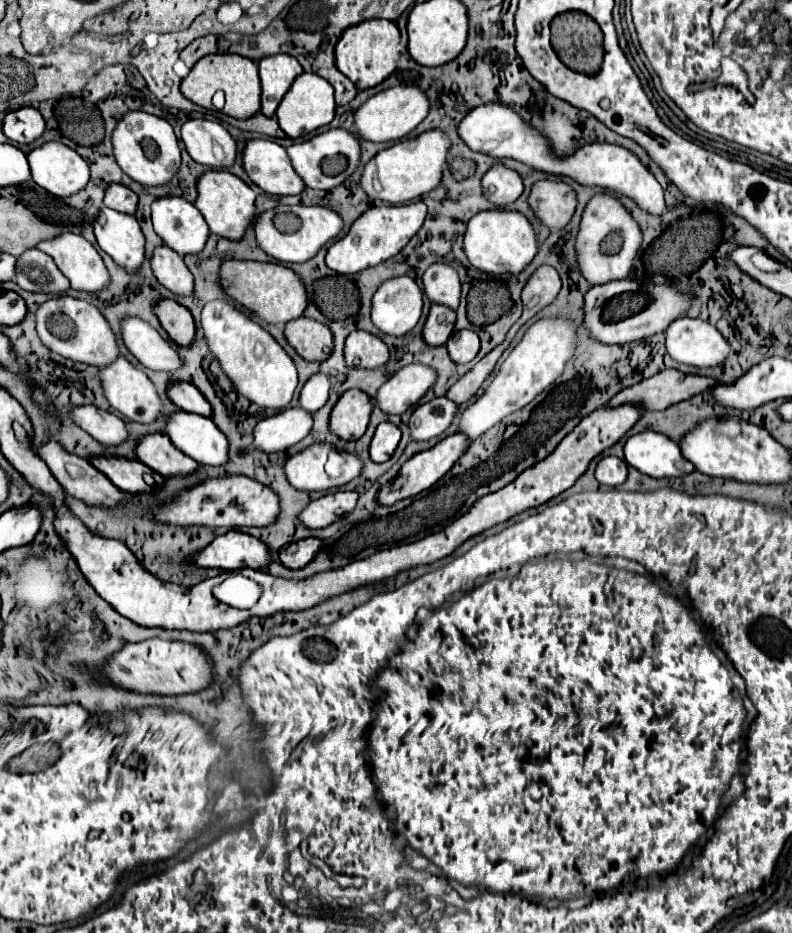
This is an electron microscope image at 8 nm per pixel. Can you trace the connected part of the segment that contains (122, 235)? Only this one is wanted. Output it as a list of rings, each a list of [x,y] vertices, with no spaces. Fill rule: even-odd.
[[[102,207],[94,223],[94,235],[100,249],[120,267],[130,273],[140,269],[144,261],[144,235],[134,215]]]

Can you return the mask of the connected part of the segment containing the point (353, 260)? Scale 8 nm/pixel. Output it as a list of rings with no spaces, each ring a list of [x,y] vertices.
[[[422,201],[416,203],[406,203],[406,205],[380,205],[380,207],[370,207],[364,215],[360,215],[350,231],[332,243],[326,253],[326,265],[340,273],[340,275],[354,275],[360,273],[368,267],[376,267],[382,261],[398,255],[404,245],[418,233],[426,219],[426,205]]]

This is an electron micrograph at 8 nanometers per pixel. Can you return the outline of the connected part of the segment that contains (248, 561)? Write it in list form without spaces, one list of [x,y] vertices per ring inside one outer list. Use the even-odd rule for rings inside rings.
[[[232,529],[222,535],[216,535],[216,539],[204,549],[200,549],[200,553],[194,553],[190,561],[202,569],[260,569],[268,563],[268,547],[256,537]]]

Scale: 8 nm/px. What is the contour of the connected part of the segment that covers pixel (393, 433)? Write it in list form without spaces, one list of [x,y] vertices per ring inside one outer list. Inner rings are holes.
[[[380,423],[370,443],[370,459],[374,463],[388,461],[394,449],[398,447],[398,441],[400,441],[400,429],[394,423]]]

